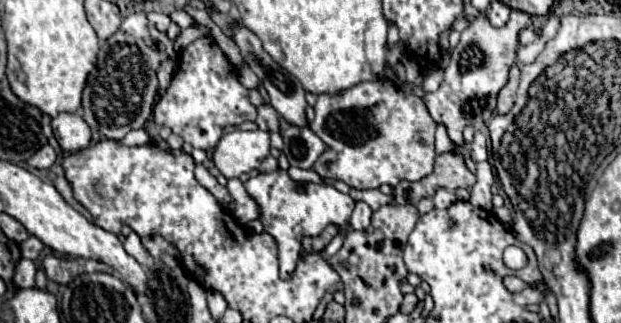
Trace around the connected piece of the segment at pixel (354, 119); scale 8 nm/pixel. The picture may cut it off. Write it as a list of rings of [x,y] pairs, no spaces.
[[[387,78],[361,82],[349,90],[341,90],[341,94],[321,94],[315,104],[315,120],[309,124],[309,128],[327,144],[327,150],[319,156],[313,170],[319,176],[343,180],[357,190],[379,188],[381,184],[389,184],[395,188],[401,180],[417,182],[433,172],[435,126],[437,124],[433,122],[421,98],[401,90]]]

